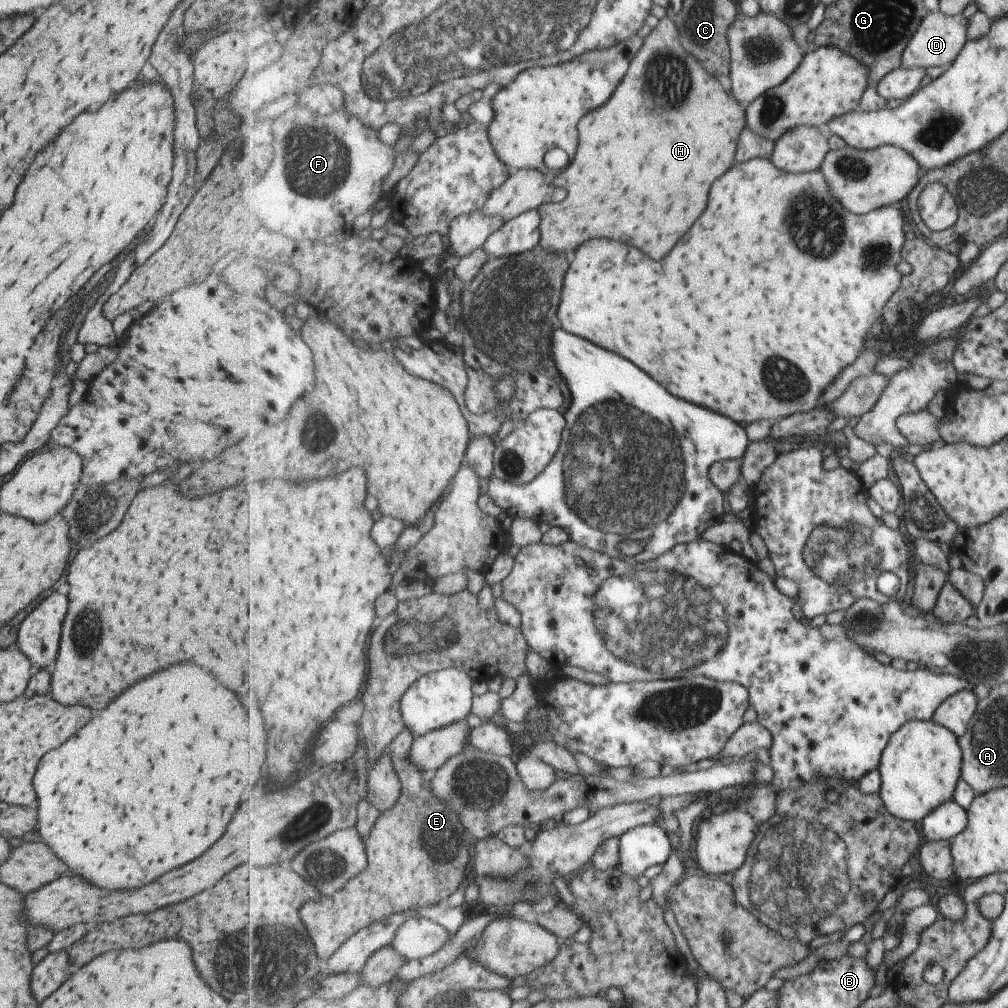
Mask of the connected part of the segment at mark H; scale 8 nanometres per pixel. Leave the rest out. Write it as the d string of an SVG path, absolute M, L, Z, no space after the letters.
M667 16L663 20L659 20L658 25L644 39L641 50L631 61L625 78L614 92L615 96L611 96L609 104L605 104L603 108L594 110L581 118L581 122L577 126L577 130L579 130L577 156L569 164L569 168L563 170L565 188L569 190L569 196L567 196L565 202L559 202L559 204L545 203L540 206L542 239L539 246L548 248L553 252L565 252L565 250L573 250L573 248L581 246L581 242L587 242L587 240L593 240L593 238L611 238L611 240L621 240L625 244L633 244L633 246L641 248L645 254L649 254L651 258L661 260L675 248L675 244L691 230L691 226L707 210L709 190L711 190L713 182L717 178L721 178L731 166L735 165L734 161L736 160L740 136L748 124L748 112L747 106L743 106L741 102L731 96L729 90L722 85L722 82L714 74L709 74L703 63L684 47L680 40L680 32L681 30L675 19Z

